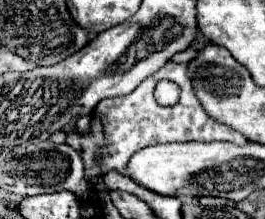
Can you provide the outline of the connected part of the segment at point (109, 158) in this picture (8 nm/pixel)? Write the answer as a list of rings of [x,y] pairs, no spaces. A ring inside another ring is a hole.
[[[167,62],[163,68],[159,68],[159,72],[143,80],[131,94],[101,100],[95,112],[91,114],[91,134],[89,136],[79,136],[77,132],[71,132],[67,136],[67,144],[73,146],[85,162],[87,180],[91,176],[101,176],[111,168],[125,174],[125,166],[131,158],[131,152],[137,152],[151,144],[179,142],[179,140],[211,140],[211,142],[231,142],[239,146],[249,142],[243,134],[209,118],[203,112],[203,108],[199,106],[199,100],[193,94],[185,64],[175,64],[175,62]],[[163,78],[175,82],[181,88],[179,102],[173,106],[161,106],[153,98],[153,90],[157,82]]]

